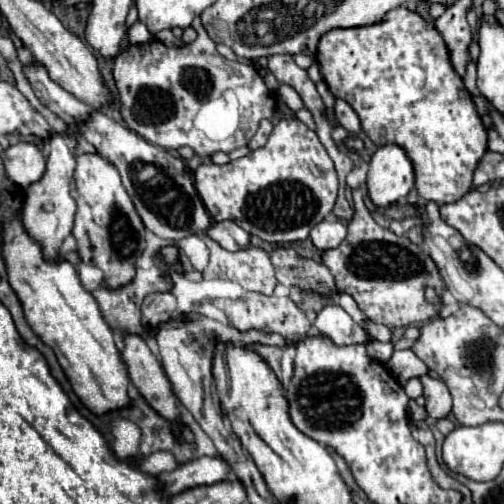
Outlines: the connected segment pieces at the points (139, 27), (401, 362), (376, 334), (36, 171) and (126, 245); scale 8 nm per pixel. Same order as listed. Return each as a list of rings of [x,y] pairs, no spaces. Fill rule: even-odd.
[[[135,22],[129,28],[129,44],[145,44],[145,42],[153,42],[155,36],[147,30],[147,26],[143,22]]]
[[[405,350],[405,354],[393,354],[387,362],[387,368],[401,386],[405,386],[409,378],[427,374],[427,366],[411,350]]]
[[[365,320],[365,332],[373,338],[373,340],[379,340],[379,342],[389,342],[391,340],[391,330],[387,326],[381,326],[373,320]]]
[[[19,142],[1,152],[5,174],[21,188],[37,182],[45,170],[45,156],[31,142]]]
[[[99,154],[79,156],[71,192],[77,200],[73,236],[77,240],[77,254],[81,262],[101,268],[103,286],[109,290],[127,286],[133,282],[137,270],[135,264],[145,250],[145,226],[121,184],[119,172]]]

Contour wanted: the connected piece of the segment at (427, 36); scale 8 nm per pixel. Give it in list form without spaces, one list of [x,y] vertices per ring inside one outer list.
[[[397,8],[391,14],[395,14],[395,18],[387,18],[387,20],[381,20],[377,24],[371,24],[371,26],[363,26],[363,28],[361,26],[357,26],[357,28],[335,28],[335,30],[325,32],[321,36],[321,40],[319,40],[319,46],[317,46],[317,62],[319,62],[319,68],[321,68],[321,76],[323,76],[325,84],[329,86],[331,94],[335,98],[345,100],[357,112],[363,132],[375,142],[375,146],[397,144],[397,146],[401,146],[407,152],[407,158],[411,160],[411,164],[415,168],[415,188],[417,188],[417,192],[419,192],[419,196],[423,200],[433,200],[433,202],[439,202],[439,204],[455,202],[455,200],[459,200],[463,194],[467,194],[471,190],[473,172],[475,172],[479,160],[483,158],[483,154],[487,152],[487,130],[485,130],[479,114],[475,114],[475,106],[471,106],[471,94],[467,92],[463,80],[457,76],[457,72],[451,66],[447,44],[445,44],[443,36],[437,32],[437,28],[425,16],[421,16],[421,14],[413,12],[413,10],[407,10],[407,8]]]

